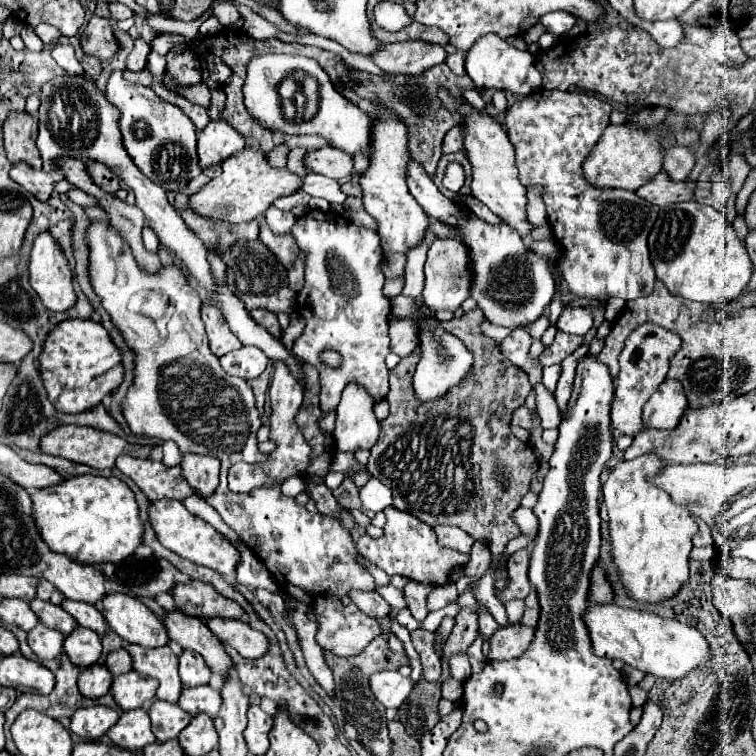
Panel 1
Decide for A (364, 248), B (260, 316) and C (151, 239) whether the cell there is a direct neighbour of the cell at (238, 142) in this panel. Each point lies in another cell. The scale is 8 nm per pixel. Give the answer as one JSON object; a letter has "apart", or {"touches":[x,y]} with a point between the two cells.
{"A":"apart","B":"apart","C":"apart"}

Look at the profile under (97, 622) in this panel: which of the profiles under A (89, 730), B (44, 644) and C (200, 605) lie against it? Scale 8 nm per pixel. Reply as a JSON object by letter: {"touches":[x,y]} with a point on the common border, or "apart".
{"A":"apart","B":"apart","C":"apart"}

